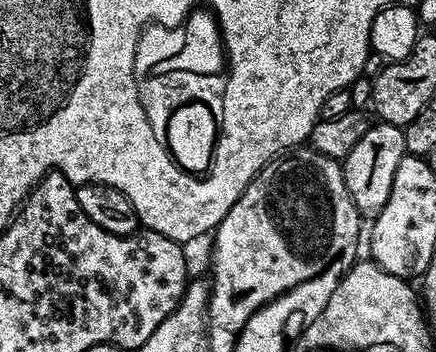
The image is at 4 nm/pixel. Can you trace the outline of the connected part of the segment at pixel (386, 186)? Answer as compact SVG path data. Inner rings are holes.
M376 122L366 130L366 134L362 134L358 146L354 146L342 161L346 190L361 217L374 218L384 209L386 198L390 198L390 186L394 186L394 170L398 170L398 162L402 162L405 155L403 127Z

